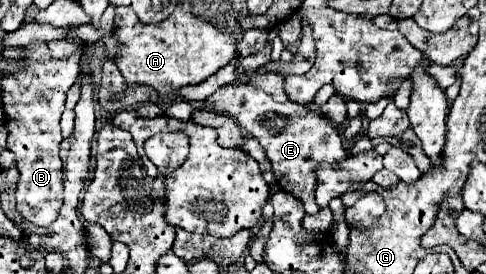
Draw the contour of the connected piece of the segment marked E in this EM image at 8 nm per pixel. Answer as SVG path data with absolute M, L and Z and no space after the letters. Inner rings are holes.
M266 75L254 77L246 83L232 83L220 87L212 97L206 99L206 107L214 113L226 113L234 117L252 137L256 137L268 153L276 183L282 187L282 191L296 195L308 215L314 215L318 213L318 205L314 201L314 167L324 163L338 163L340 155L346 155L338 129L330 121L326 121L326 117L310 111L306 105L292 103L284 93L284 79L262 77Z

